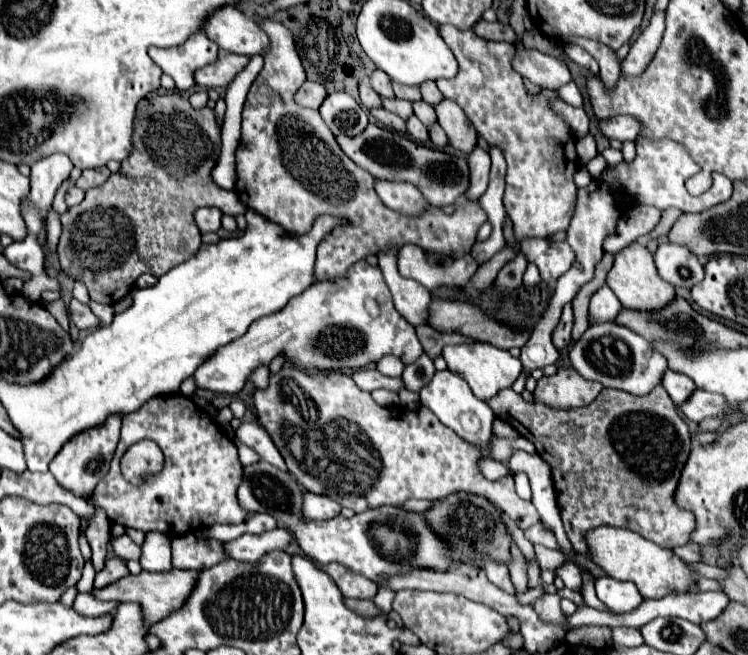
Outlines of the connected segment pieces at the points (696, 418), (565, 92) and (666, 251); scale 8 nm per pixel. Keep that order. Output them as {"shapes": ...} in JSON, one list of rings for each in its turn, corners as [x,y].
{"shapes":[[[[695,390],[693,396],[685,404],[681,404],[681,412],[693,422],[701,422],[705,418],[719,418],[721,414],[725,414],[725,410],[725,396],[711,394],[705,390]]],[[[571,80],[569,84],[565,84],[565,86],[559,88],[559,96],[561,96],[567,104],[571,104],[571,106],[583,106],[583,94],[581,94],[579,86],[577,86],[573,80]]],[[[671,242],[659,244],[655,252],[655,264],[659,276],[677,288],[693,288],[703,280],[703,266],[685,246]]]]}

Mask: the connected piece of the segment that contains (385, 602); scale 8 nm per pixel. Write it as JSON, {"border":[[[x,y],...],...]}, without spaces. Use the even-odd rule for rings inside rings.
{"border":[[[379,588],[379,592],[377,592],[377,598],[373,600],[383,612],[389,612],[391,610],[391,602],[393,602],[393,590],[389,590],[389,588]]]}

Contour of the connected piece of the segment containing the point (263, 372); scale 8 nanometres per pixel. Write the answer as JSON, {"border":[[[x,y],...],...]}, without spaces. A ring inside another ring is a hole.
{"border":[[[259,366],[251,372],[249,376],[249,382],[257,388],[265,388],[267,386],[267,378],[269,378],[269,366]]]}

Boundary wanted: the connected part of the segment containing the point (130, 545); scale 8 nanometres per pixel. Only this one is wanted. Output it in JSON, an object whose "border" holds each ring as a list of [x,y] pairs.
{"border":[[[119,536],[119,538],[111,538],[111,544],[113,544],[113,550],[115,554],[133,554],[133,556],[119,556],[123,560],[139,560],[141,558],[141,546],[137,546],[129,536]]]}

